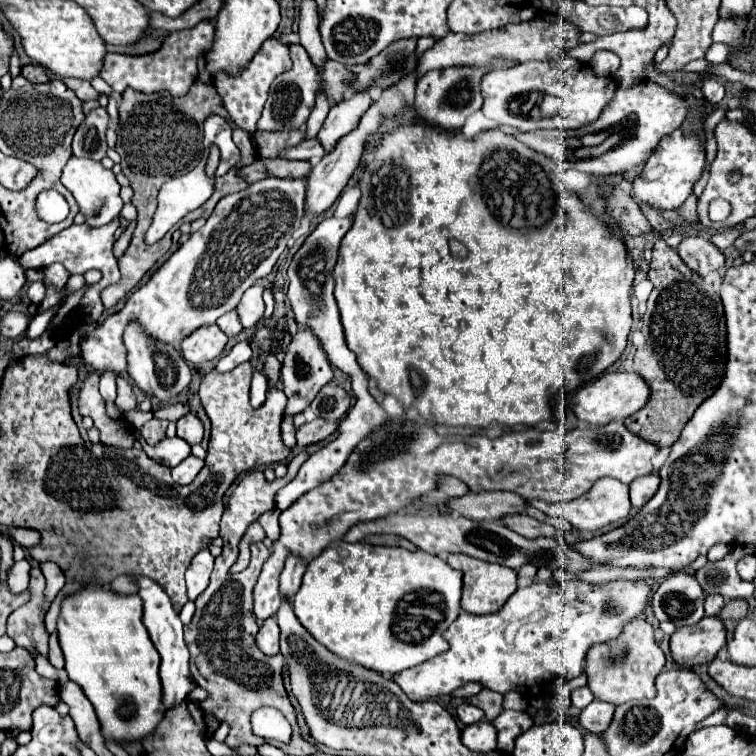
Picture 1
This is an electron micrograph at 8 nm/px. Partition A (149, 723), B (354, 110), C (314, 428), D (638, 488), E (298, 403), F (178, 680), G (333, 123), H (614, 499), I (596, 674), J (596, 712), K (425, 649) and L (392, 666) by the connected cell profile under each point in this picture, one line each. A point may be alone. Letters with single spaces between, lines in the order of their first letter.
A
B G
C
D
E
F
H
I
J
K L

